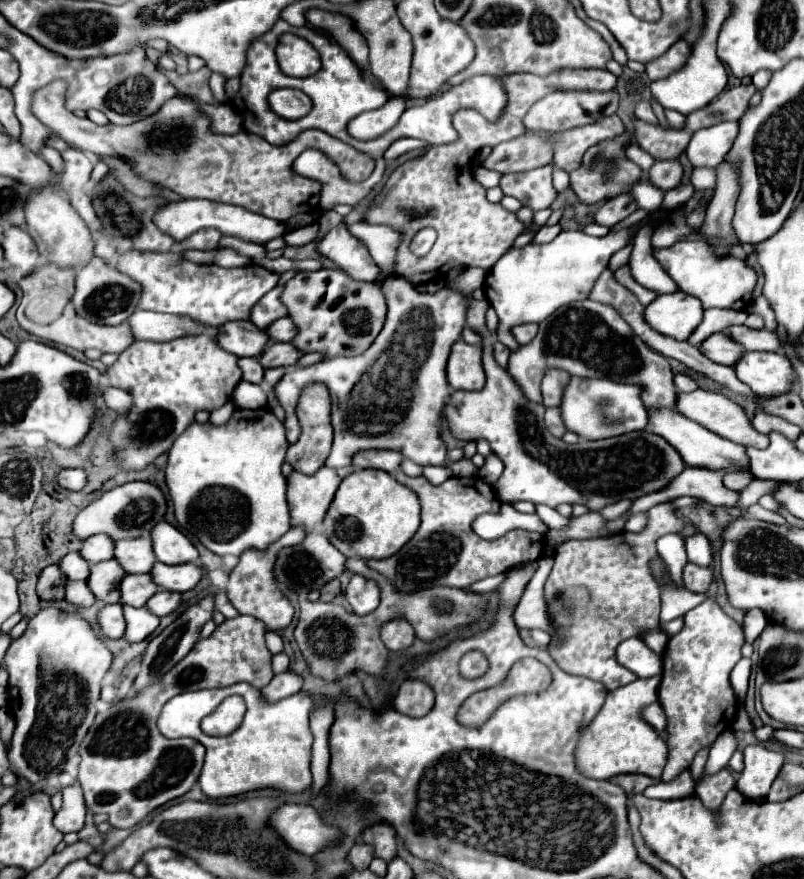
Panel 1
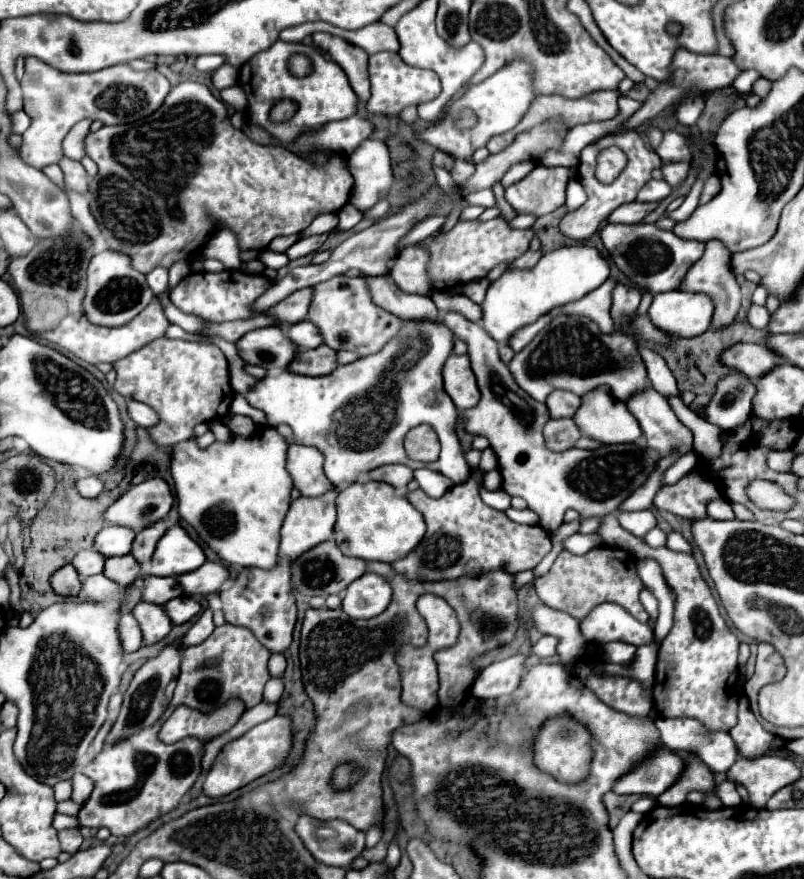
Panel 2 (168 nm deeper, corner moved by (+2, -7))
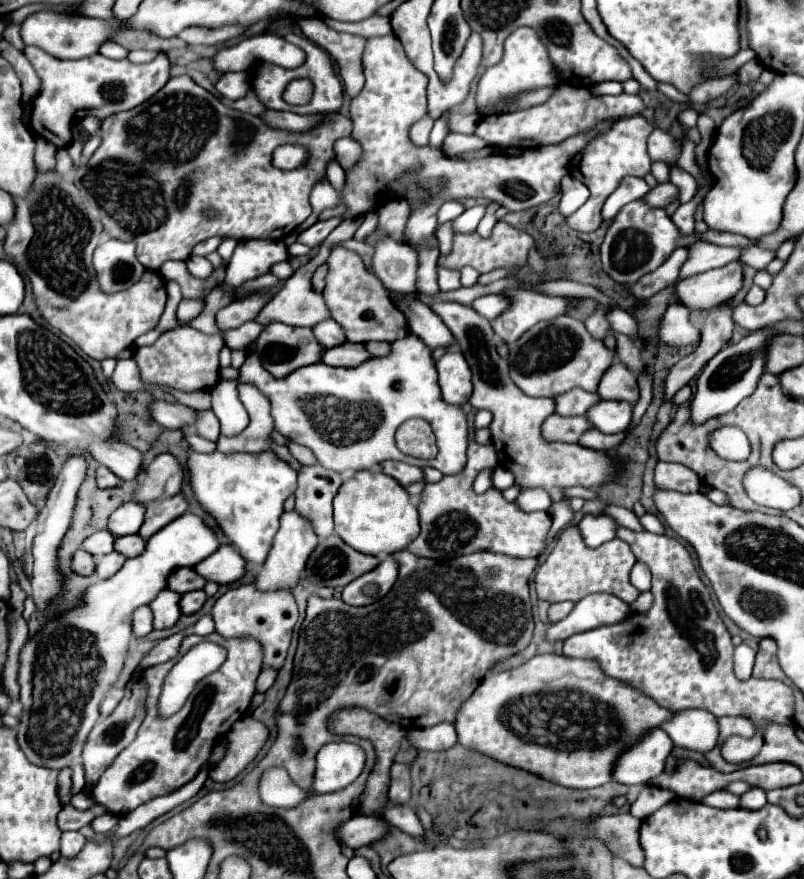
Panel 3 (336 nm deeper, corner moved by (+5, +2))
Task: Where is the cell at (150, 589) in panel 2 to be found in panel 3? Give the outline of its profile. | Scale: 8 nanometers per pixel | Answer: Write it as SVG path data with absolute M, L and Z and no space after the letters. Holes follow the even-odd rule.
M185 568L185 570L177 570L177 574L169 576L169 590L177 590L179 594L187 594L191 590L201 590L207 584L207 580L203 576L199 576L195 572L195 568Z

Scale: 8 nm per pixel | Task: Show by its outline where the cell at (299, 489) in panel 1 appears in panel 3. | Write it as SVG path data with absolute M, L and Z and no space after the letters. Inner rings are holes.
M283 512L281 516L281 528L275 536L273 548L269 552L269 558L259 570L257 576L257 590L261 592L271 592L271 590L293 590L301 582L301 574L305 570L305 564L311 556L311 552L317 548L317 536L313 530L309 530L309 522L301 522L301 516L293 512Z

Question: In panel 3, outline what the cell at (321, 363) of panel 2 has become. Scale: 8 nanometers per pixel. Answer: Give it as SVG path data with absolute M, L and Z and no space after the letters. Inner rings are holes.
M345 342L341 346L335 346L333 350L325 350L321 362L329 366L359 366L363 362L371 360L371 354L367 352L365 344Z

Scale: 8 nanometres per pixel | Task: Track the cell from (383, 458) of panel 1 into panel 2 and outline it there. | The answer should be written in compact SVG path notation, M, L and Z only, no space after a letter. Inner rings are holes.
M384 465L384 467L376 467L368 473L368 477L372 481L384 481L390 483L392 487L396 487L398 491L404 491L406 485L412 479L412 469L404 467L404 465Z

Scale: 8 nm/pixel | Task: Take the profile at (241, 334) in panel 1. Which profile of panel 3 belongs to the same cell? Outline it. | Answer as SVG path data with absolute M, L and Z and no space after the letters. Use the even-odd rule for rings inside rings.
M269 324L257 338L257 356L263 360L263 368L269 370L275 378L283 378L291 374L293 370L301 366L309 366L321 360L323 346L315 338L313 330L309 328L295 328L295 326L285 326L285 324Z

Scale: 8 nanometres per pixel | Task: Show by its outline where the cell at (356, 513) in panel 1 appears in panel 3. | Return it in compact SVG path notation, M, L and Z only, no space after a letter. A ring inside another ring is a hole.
M369 470L355 472L353 478L341 484L333 500L333 520L335 532L343 538L343 542L353 546L357 552L371 556L405 550L419 534L419 512L411 504L407 490L395 478Z

